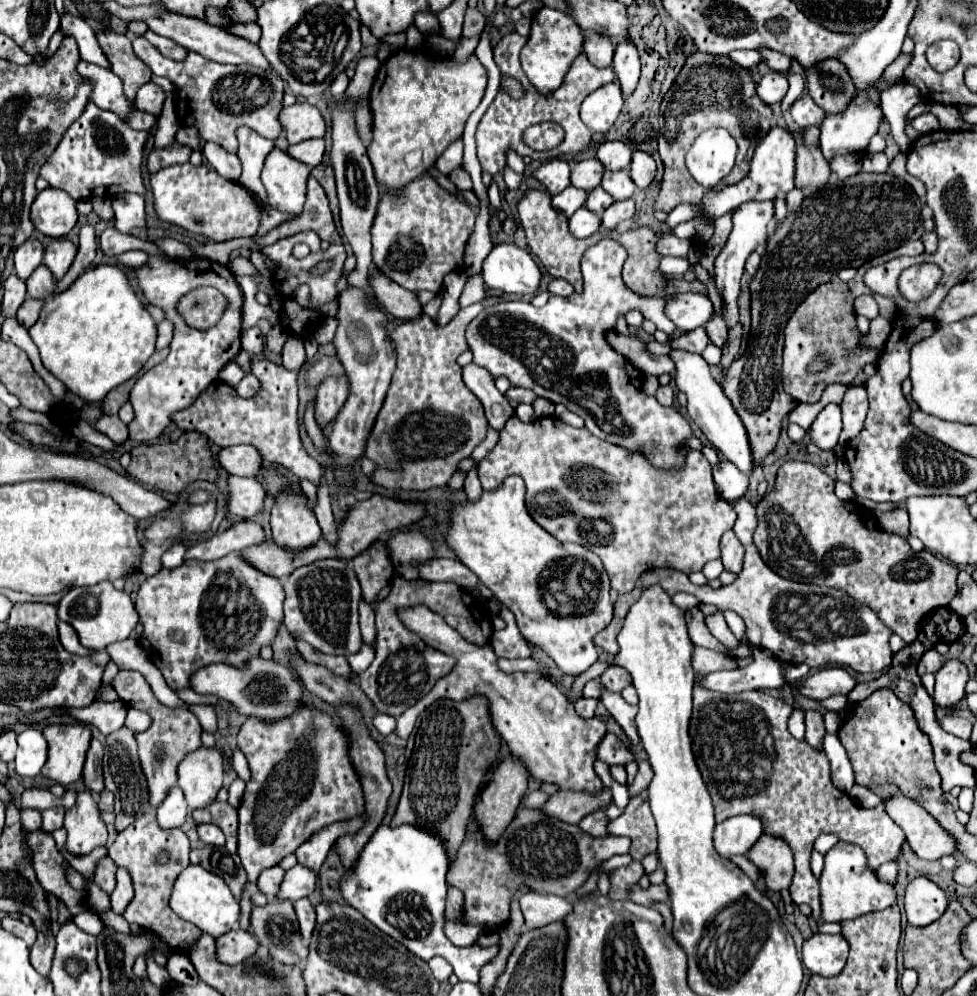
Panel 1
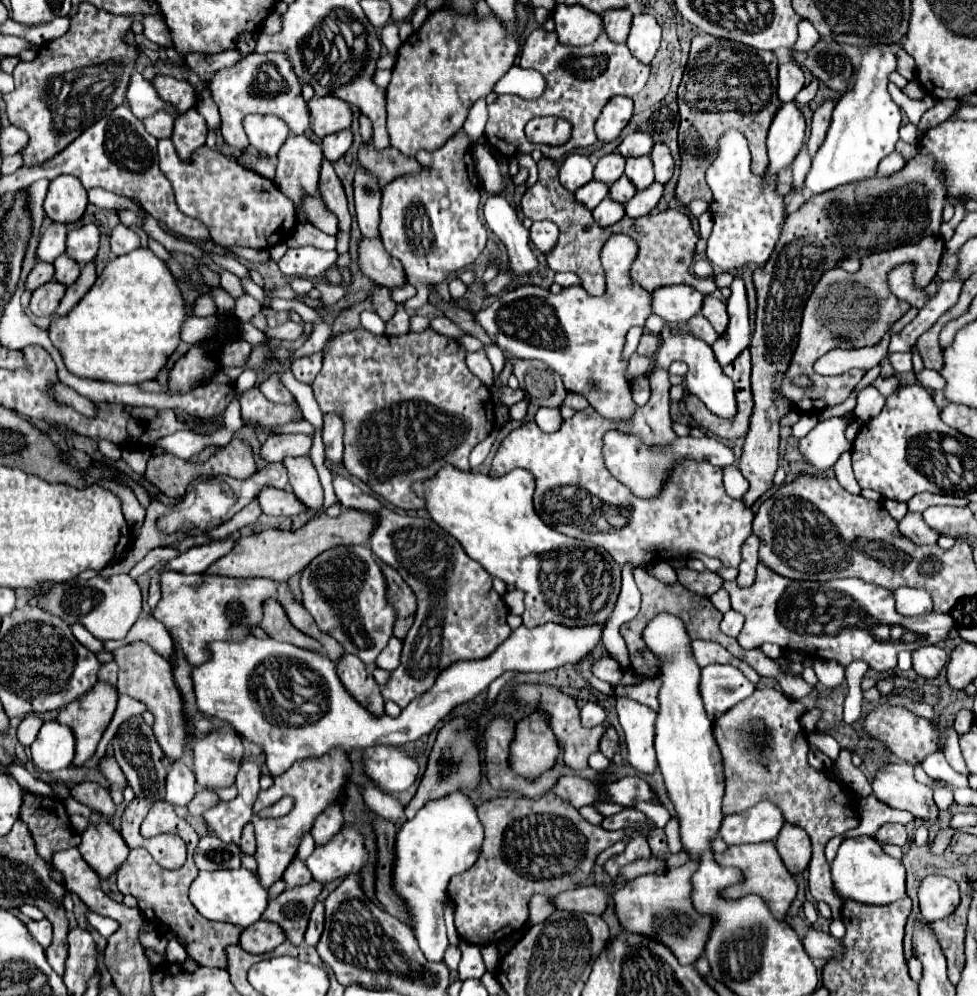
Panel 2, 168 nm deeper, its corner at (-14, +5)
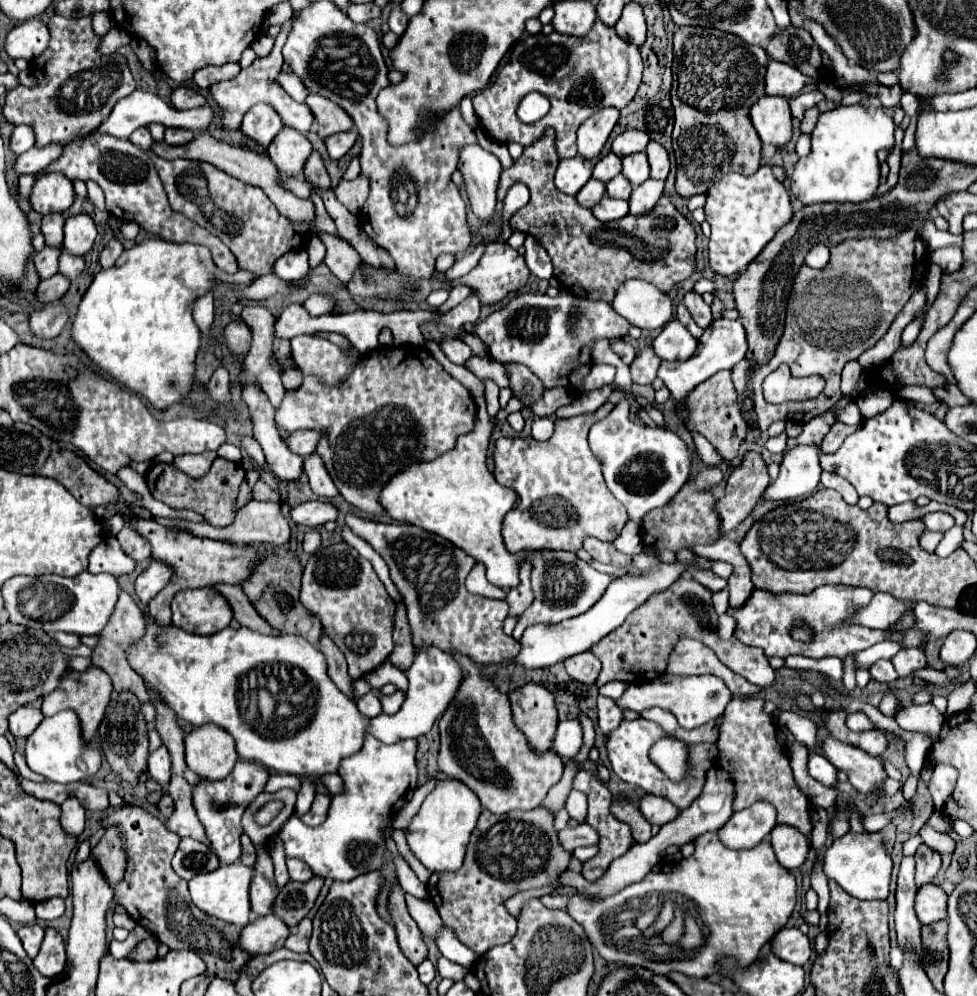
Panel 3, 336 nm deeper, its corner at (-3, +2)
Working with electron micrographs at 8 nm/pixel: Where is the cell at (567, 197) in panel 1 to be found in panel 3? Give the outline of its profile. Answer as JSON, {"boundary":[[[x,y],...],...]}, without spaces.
{"boundary":[[[591,178],[591,180],[577,192],[575,200],[577,200],[583,208],[591,208],[591,206],[597,204],[603,196],[605,196],[605,184]]]}

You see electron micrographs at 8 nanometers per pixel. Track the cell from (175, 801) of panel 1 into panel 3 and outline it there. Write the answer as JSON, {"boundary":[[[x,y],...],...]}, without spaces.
{"boundary":[[[165,746],[151,752],[147,772],[163,788],[163,792],[169,788],[169,782],[171,782],[171,758],[169,758],[169,752],[167,752]]]}

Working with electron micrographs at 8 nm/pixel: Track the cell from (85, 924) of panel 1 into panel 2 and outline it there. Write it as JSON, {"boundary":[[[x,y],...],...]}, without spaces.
{"boundary":[[[88,913],[88,919],[90,919],[90,925],[102,937],[110,937],[118,929],[118,921],[114,921],[114,919],[108,919],[108,917],[102,917],[102,915],[96,915],[96,913]]]}

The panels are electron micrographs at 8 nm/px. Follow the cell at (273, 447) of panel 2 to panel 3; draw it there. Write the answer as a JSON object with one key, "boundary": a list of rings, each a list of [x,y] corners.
{"boundary":[[[297,430],[293,434],[289,434],[289,438],[285,440],[287,448],[291,448],[291,452],[299,454],[299,456],[307,456],[315,450],[319,440],[319,432],[313,430]]]}

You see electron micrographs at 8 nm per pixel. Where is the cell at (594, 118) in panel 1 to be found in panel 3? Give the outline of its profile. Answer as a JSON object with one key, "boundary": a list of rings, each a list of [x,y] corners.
{"boundary":[[[603,108],[603,112],[595,112],[595,116],[587,118],[577,132],[577,148],[579,154],[589,158],[595,158],[601,148],[605,146],[613,126],[619,120],[619,110],[617,108]]]}

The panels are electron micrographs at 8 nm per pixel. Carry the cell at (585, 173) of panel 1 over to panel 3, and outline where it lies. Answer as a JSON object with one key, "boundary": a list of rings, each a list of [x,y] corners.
{"boundary":[[[609,152],[607,156],[603,156],[595,168],[593,168],[593,178],[601,180],[601,182],[609,182],[611,178],[615,178],[621,172],[621,158],[615,156],[613,152]]]}

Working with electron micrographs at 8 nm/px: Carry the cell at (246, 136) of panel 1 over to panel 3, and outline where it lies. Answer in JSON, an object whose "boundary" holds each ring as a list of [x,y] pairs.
{"boundary":[[[255,104],[243,118],[241,132],[251,138],[255,144],[259,144],[263,150],[271,144],[271,140],[279,134],[283,128],[281,118],[277,112],[267,104]]]}

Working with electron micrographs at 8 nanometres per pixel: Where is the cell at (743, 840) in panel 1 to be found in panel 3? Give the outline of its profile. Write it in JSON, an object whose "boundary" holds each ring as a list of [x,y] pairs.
{"boundary":[[[755,802],[753,806],[735,812],[717,836],[727,848],[753,848],[775,826],[775,808],[769,802]]]}

